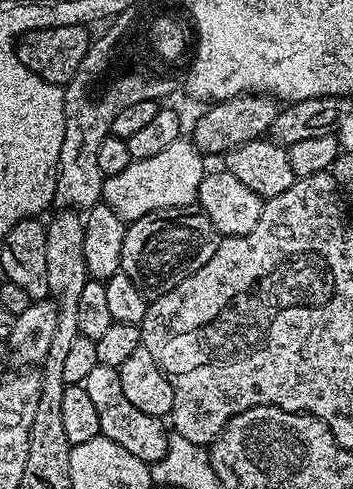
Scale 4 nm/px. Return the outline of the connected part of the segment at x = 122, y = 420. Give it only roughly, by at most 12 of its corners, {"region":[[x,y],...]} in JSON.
{"region":[[97,364],[82,385],[101,435],[147,464],[166,456],[165,423],[138,412],[119,369]]}

